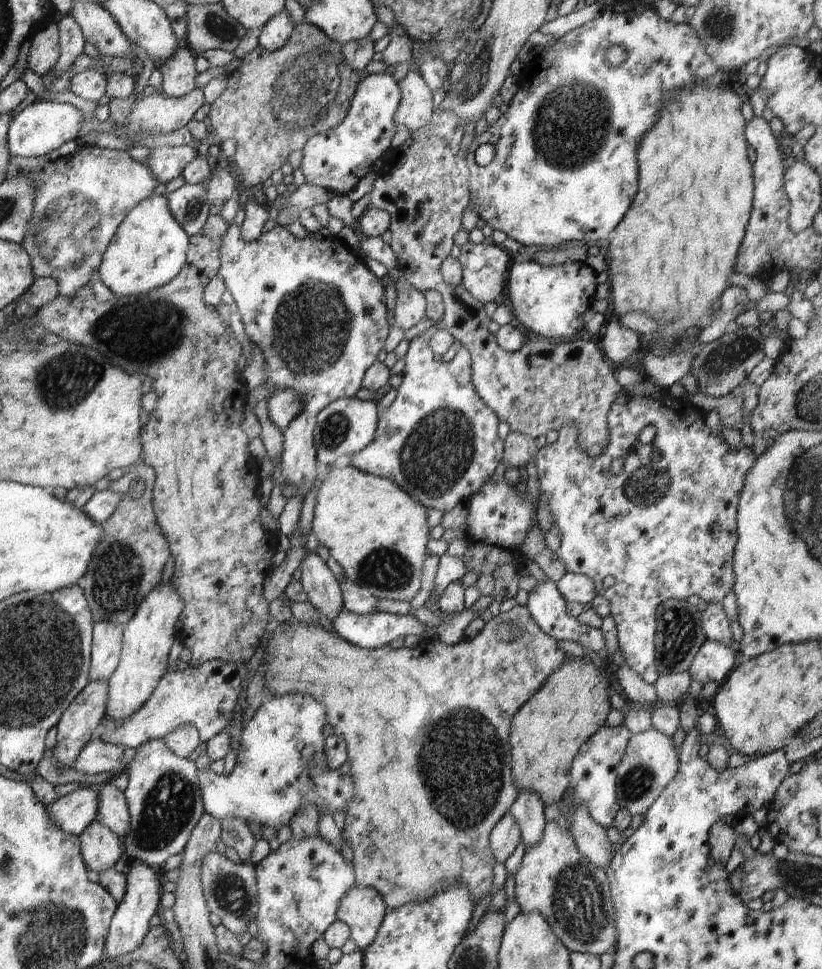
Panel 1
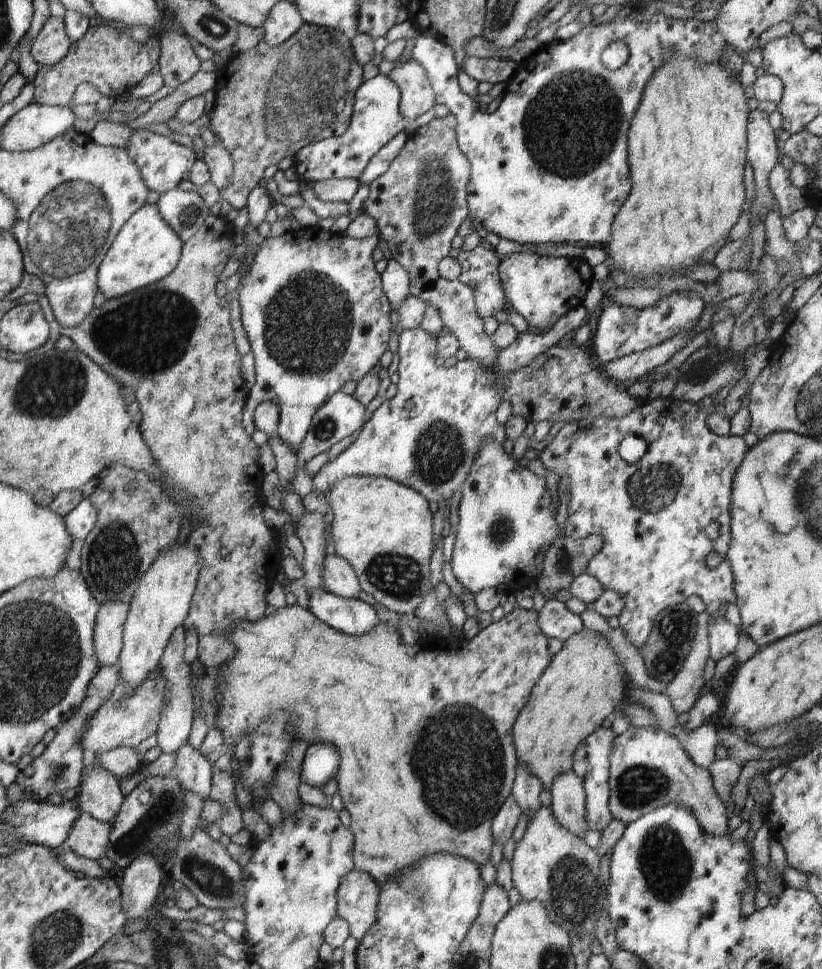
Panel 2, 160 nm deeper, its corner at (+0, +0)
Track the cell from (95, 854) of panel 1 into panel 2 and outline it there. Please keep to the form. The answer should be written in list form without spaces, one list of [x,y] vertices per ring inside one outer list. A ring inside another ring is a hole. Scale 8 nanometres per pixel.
[[[80,813],[66,837],[66,848],[97,862],[105,856],[110,831],[111,824],[99,821],[88,813]]]

